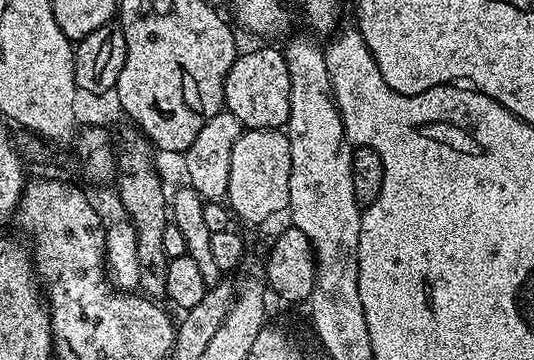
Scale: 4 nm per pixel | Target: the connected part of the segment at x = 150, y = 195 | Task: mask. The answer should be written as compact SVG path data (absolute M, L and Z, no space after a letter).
M131 133L124 138L124 155L121 158L119 155L118 173L115 175L114 183L116 182L116 190L120 193L122 209L148 210L134 222L138 240L138 280L140 281L138 290L143 297L160 300L166 295L166 268L169 258L162 244L162 234L170 223L165 214L170 206L170 198L166 190L164 194L159 172L152 167L152 158L148 155L148 150L150 151L148 139L139 133Z

